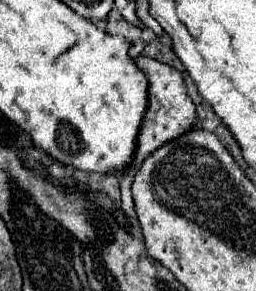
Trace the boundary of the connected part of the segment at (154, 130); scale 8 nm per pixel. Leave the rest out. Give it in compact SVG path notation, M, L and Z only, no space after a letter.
M140 56L138 62L136 62L144 74L148 76L148 82L150 82L150 90L148 90L148 96L150 96L150 102L148 102L148 110L146 110L146 116L144 116L144 122L142 122L142 128L140 128L140 134L138 134L138 146L136 146L136 154L134 154L134 162L130 166L130 170L126 170L122 174L122 182L120 182L120 188L122 188L122 212L126 216L126 220L130 222L130 230L136 238L140 238L140 228L138 228L138 222L136 222L136 212L134 212L134 204L132 204L132 192L130 192L130 186L132 186L132 178L134 178L134 172L138 170L138 166L154 152L158 150L160 146L164 146L166 142L170 140L176 140L180 138L182 134L190 132L196 128L198 124L198 116L196 116L196 106L194 102L188 98L186 94L186 86L184 86L184 80L182 80L182 74L178 70L174 70L172 66L166 66L158 60L152 60L152 58L146 58L146 56Z

